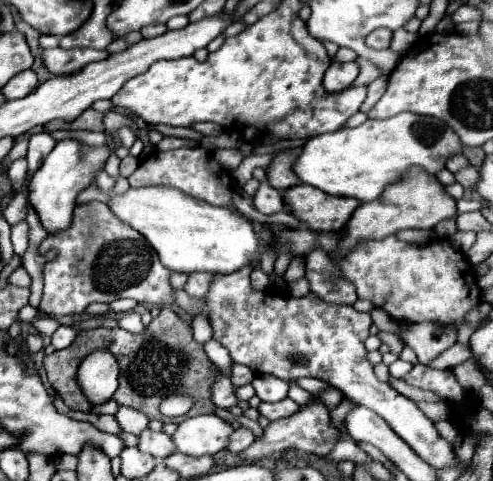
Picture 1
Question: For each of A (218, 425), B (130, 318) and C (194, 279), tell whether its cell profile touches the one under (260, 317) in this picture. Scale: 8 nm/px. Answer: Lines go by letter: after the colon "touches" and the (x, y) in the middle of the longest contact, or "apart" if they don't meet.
A: apart
B: apart
C: touches (209, 287)

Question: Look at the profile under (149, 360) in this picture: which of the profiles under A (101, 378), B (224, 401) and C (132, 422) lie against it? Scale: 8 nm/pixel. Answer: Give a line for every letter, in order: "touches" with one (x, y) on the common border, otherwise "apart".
A: touches (118, 373)
B: touches (215, 379)
C: touches (136, 409)

